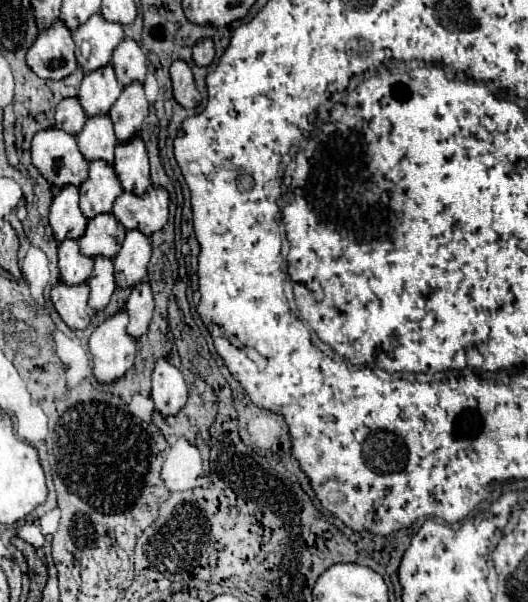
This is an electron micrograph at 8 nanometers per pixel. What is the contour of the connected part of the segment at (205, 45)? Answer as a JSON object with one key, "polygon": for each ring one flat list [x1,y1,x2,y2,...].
{"polygon":[[211,38,207,40,199,40,193,48,193,62,197,66,209,66,215,58,215,44]]}

